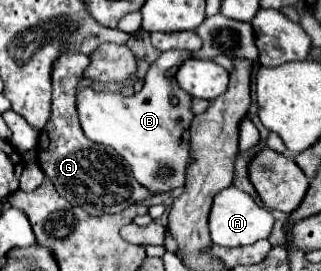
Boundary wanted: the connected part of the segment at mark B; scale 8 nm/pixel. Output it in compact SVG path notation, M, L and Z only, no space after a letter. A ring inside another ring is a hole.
M181 50L161 52L161 56L147 70L143 90L129 98L123 98L123 94L115 92L95 92L93 88L83 88L77 96L77 114L85 136L119 152L133 168L137 182L151 194L165 194L183 186L187 166L193 160L189 128L195 114L191 110L191 98L185 98L185 92L178 86L174 76L167 76L169 68L181 64L187 58L189 52ZM173 96L179 98L179 106L171 106L169 100ZM159 166L171 166L173 176L157 178Z

